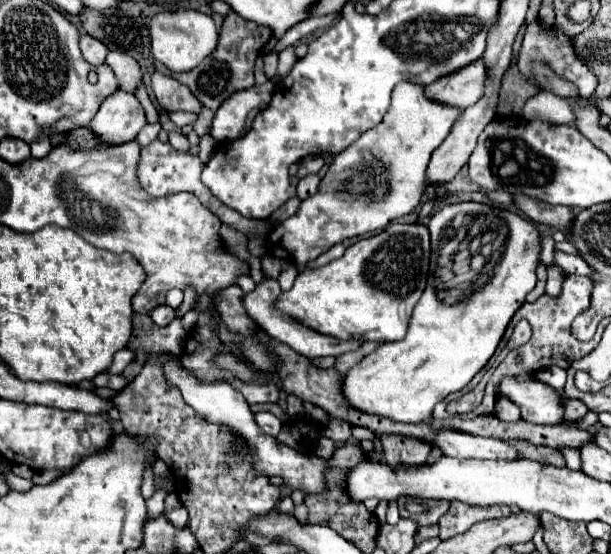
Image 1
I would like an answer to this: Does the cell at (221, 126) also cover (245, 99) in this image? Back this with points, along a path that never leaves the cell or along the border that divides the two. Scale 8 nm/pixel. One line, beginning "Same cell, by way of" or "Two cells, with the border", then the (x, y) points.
Same cell, by way of (236, 122)

